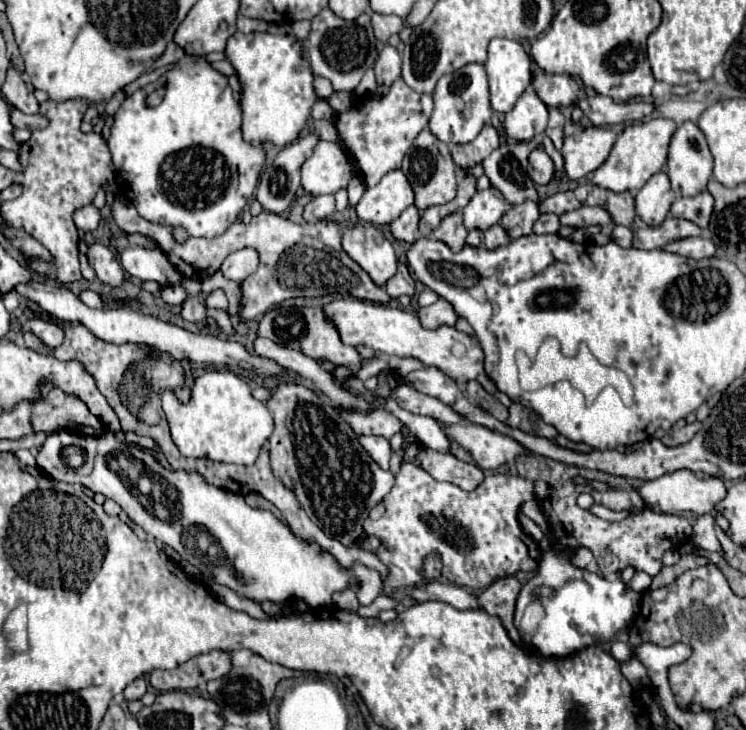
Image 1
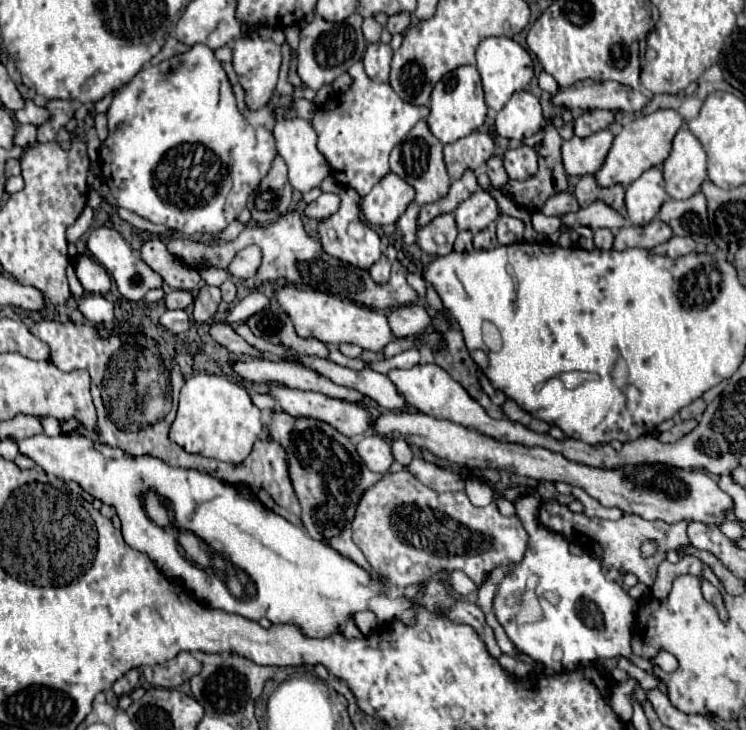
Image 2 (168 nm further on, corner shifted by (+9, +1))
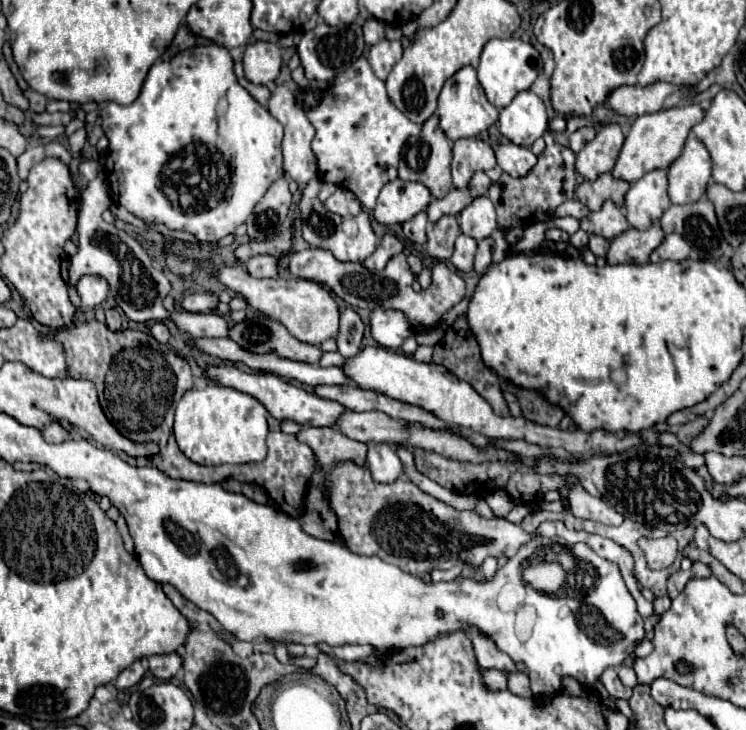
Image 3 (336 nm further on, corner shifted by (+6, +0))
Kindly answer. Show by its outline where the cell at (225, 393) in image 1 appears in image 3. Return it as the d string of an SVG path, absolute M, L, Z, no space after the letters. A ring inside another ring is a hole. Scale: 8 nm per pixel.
M206 385L188 389L178 407L174 435L180 451L200 465L250 463L262 461L266 455L266 407L248 393L240 393L224 385Z

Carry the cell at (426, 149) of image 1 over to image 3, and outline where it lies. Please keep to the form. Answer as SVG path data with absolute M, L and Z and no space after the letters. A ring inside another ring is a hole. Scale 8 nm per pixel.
M432 115L418 137L410 137L400 153L400 165L398 165L398 177L402 181L418 181L426 185L432 193L432 197L440 199L452 189L452 177L450 177L450 161L452 161L452 147L446 135L438 127L438 117Z

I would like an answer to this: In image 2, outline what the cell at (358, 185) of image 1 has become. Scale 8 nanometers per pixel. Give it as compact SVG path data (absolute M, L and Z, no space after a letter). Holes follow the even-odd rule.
M343 188L339 195L341 198L339 212L321 220L317 226L319 242L325 250L325 254L367 270L367 268L371 268L371 264L375 264L381 258L381 238L375 230L371 230L367 224L361 222L361 218L359 218L359 202L361 202L359 194L351 188Z

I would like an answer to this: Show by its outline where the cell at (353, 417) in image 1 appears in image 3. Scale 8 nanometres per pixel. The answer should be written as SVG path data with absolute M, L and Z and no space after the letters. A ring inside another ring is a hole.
M208 367L206 375L210 379L216 379L220 385L234 387L242 393L256 397L268 409L268 413L278 421L292 419L292 421L306 425L306 427L336 427L336 421L346 411L344 407L340 407L340 403L330 401L330 399L322 399L314 393L308 393L302 387L296 387L296 385L280 379L274 373L244 373L244 371L238 371L236 367Z

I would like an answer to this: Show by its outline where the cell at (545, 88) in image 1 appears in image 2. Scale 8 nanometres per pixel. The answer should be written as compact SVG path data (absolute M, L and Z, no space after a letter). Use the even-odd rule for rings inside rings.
M581 80L565 90L559 90L559 94L553 96L553 102L561 108L639 112L651 102L651 98L641 94L639 90L633 90L613 80L607 82Z

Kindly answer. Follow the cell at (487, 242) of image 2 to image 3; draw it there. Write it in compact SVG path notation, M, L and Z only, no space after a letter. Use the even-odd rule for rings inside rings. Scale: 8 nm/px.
M492 237L478 241L478 251L474 257L474 271L482 273L484 267L488 267L488 263L492 263Z

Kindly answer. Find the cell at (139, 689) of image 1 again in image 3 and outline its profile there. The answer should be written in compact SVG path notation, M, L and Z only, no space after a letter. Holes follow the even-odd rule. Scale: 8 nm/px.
M136 661L136 663L132 663L128 669L124 669L124 671L118 675L116 687L118 687L120 691L130 689L130 687L134 687L136 683L140 683L142 677L144 677L144 667L142 667L140 661Z

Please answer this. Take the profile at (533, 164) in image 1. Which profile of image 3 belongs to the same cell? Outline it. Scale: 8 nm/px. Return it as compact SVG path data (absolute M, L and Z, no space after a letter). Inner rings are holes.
M514 143L500 145L496 149L496 159L502 171L510 177L524 177L536 165L536 155L528 147L520 147Z

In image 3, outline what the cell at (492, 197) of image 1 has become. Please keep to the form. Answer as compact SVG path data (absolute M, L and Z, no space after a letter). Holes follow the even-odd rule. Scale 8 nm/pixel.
M488 197L474 199L468 207L464 207L458 215L460 231L468 237L474 237L476 241L486 239L496 229L496 211Z

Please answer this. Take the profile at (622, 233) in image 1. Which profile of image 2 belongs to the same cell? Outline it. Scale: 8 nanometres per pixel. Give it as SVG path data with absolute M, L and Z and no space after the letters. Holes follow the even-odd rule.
M607 228L595 230L595 246L599 250L611 250L611 246L613 246L613 234L611 234L611 230L607 230Z

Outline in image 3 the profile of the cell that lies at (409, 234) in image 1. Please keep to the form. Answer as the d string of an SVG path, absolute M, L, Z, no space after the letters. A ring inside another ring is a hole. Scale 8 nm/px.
M420 211L420 213L414 215L410 221L406 221L406 223L402 225L402 229L404 229L404 235L406 235L412 243L424 245L424 243L426 243L426 225L428 225L426 213Z

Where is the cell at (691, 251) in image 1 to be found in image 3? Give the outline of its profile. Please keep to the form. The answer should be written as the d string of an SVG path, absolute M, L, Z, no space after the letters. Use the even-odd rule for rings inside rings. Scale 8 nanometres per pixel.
M670 233L664 237L662 245L658 249L654 249L654 253L650 255L650 261L656 263L656 261L682 261L682 259L688 259L690 255L690 245L684 241L682 235L676 235L676 233Z

